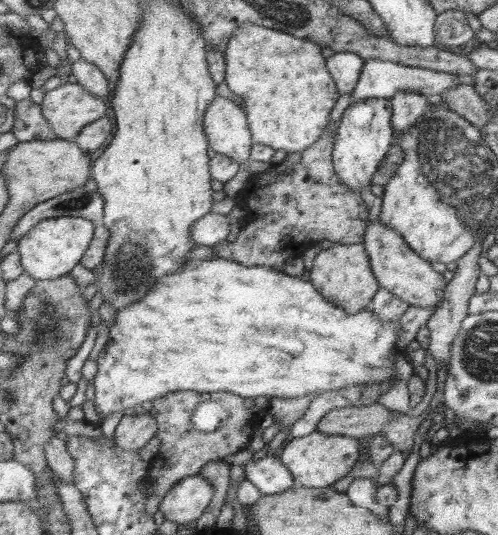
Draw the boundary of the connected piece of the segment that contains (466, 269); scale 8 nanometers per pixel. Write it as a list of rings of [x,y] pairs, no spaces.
[[[475,243],[473,247],[461,259],[455,261],[455,274],[451,277],[451,281],[447,282],[445,289],[443,289],[443,297],[440,299],[437,307],[433,311],[433,315],[427,319],[425,327],[429,330],[429,343],[425,350],[429,351],[433,361],[436,363],[436,368],[439,363],[446,366],[448,364],[448,355],[451,347],[451,340],[463,319],[467,316],[468,299],[474,295],[475,283],[479,277],[479,269],[477,269],[477,260],[481,254],[481,243]]]

